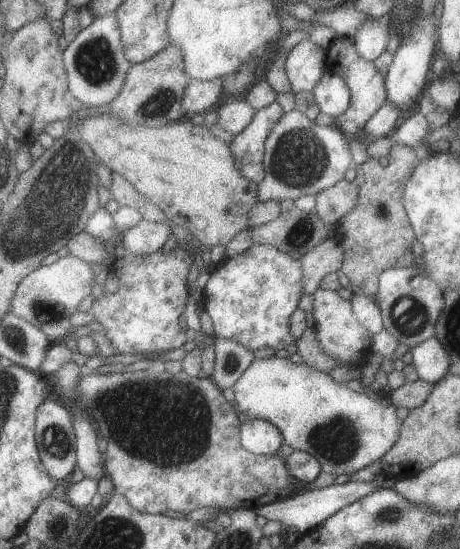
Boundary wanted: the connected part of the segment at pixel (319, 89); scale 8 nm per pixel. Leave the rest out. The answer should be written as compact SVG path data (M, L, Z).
M328 69L314 85L312 95L314 95L320 113L330 115L330 117L338 117L348 109L350 101L348 86L341 77Z

